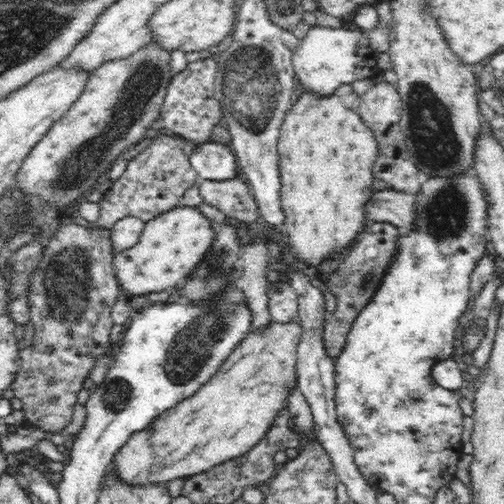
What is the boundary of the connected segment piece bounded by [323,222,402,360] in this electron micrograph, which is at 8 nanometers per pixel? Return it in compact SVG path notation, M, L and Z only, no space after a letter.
M373 223L366 232L362 232L360 240L356 242L352 250L338 269L328 277L325 286L336 297L336 309L332 312L332 318L325 323L323 340L326 353L335 358L342 352L347 340L348 332L351 330L360 311L376 295L380 282L384 280L388 270L396 260L396 251L400 248L400 228L389 223Z

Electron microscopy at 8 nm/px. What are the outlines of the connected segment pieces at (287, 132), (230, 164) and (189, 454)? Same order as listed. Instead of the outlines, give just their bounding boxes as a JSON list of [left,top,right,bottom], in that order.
[[279,84,379,266],[189,140,237,180],[112,319,302,486]]

